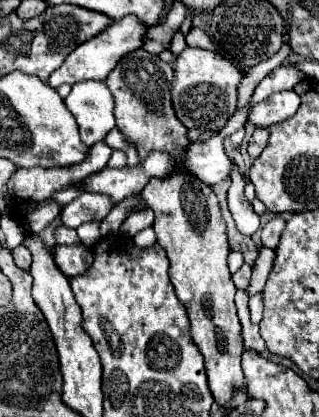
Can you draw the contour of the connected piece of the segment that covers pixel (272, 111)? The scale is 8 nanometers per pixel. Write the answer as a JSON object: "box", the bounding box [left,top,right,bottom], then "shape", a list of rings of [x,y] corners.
{"box":[247,91,299,127],"shape":[[[279,91],[261,103],[255,103],[247,115],[247,123],[255,127],[271,127],[279,121],[287,121],[299,109],[299,95],[295,91]]]}

